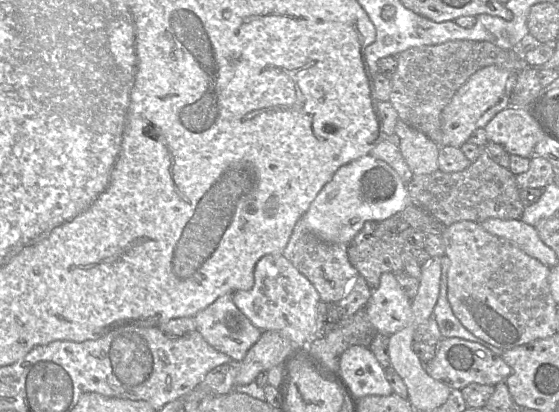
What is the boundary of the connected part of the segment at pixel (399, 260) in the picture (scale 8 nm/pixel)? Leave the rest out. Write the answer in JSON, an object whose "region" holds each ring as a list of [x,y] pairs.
{"region":[[[410,203],[404,210],[385,220],[366,221],[348,244],[348,259],[373,290],[378,287],[382,273],[396,274],[404,271],[403,251],[414,232],[442,235],[445,228],[431,213]]]}

